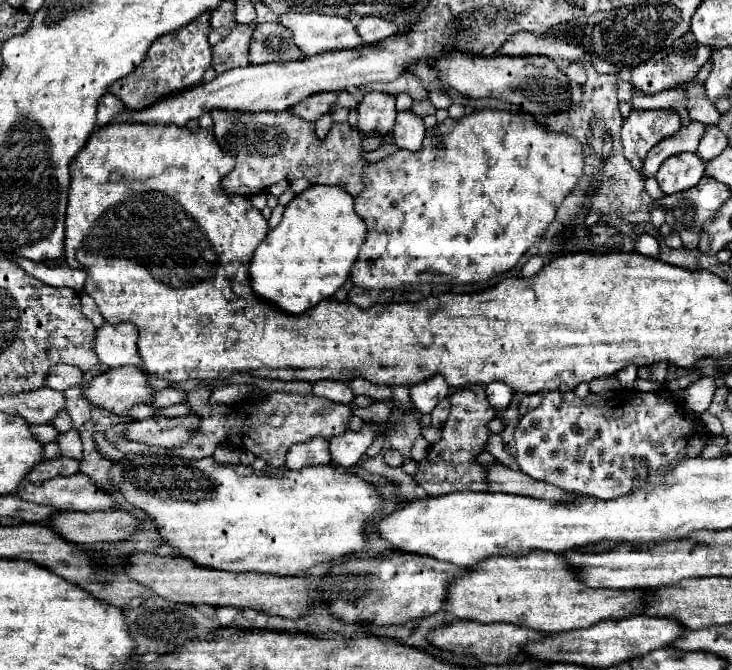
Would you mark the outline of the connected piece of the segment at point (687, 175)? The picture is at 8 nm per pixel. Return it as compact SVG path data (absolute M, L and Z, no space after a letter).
M676 154L662 162L656 180L660 190L670 196L674 192L688 190L704 176L704 162L696 154Z

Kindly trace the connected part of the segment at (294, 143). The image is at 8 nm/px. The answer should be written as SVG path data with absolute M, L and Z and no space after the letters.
M214 110L212 112L214 120L214 136L220 144L220 148L236 158L236 168L230 172L228 180L224 180L226 192L228 194L244 194L244 196L254 196L258 192L264 192L270 184L278 180L296 180L296 178L306 178L312 184L328 184L328 186L342 186L348 194L356 196L364 188L362 184L362 170L366 162L362 160L364 150L360 146L360 134L356 130L350 130L350 142L346 136L328 136L326 140L318 140L314 134L314 124L296 118L292 112L242 112L242 114L230 114L226 110Z

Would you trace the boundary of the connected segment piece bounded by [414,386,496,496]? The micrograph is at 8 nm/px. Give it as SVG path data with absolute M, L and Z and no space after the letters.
M472 386L468 390L456 390L450 396L452 408L450 416L442 428L442 438L430 446L426 458L420 462L420 468L414 474L414 480L420 486L426 486L430 496L448 494L458 490L488 490L486 488L486 466L478 464L476 458L486 452L486 444L490 438L488 422L496 416L492 404L486 398L484 386Z

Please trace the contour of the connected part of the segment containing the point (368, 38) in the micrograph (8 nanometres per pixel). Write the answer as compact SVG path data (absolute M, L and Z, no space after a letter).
M372 16L372 18L360 18L360 20L356 22L356 28L358 28L360 38L362 38L364 44L368 44L368 46L382 42L384 38L392 36L392 34L398 30L390 20L386 20L386 18L376 18L376 16Z

